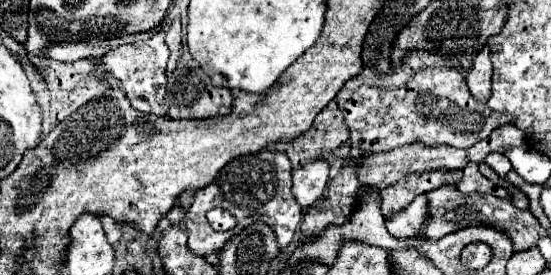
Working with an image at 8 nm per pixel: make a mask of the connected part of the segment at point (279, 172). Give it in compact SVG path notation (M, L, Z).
M263 148L255 154L239 156L239 158L231 160L227 166L223 166L211 184L207 184L205 188L199 188L195 192L193 204L185 214L185 226L187 226L187 234L189 234L189 240L187 240L189 252L207 258L211 254L219 254L221 248L225 246L225 242L229 242L229 238L237 236L237 232L221 234L221 232L211 230L211 226L207 224L207 218L205 218L207 210L211 210L211 208L229 210L239 220L241 228L247 228L251 218L265 222L275 232L279 250L285 250L295 236L295 230L301 222L301 212L303 212L303 208L297 206L297 202L291 194L291 186L293 186L291 172L293 172L293 166L291 166L289 158L275 148Z

